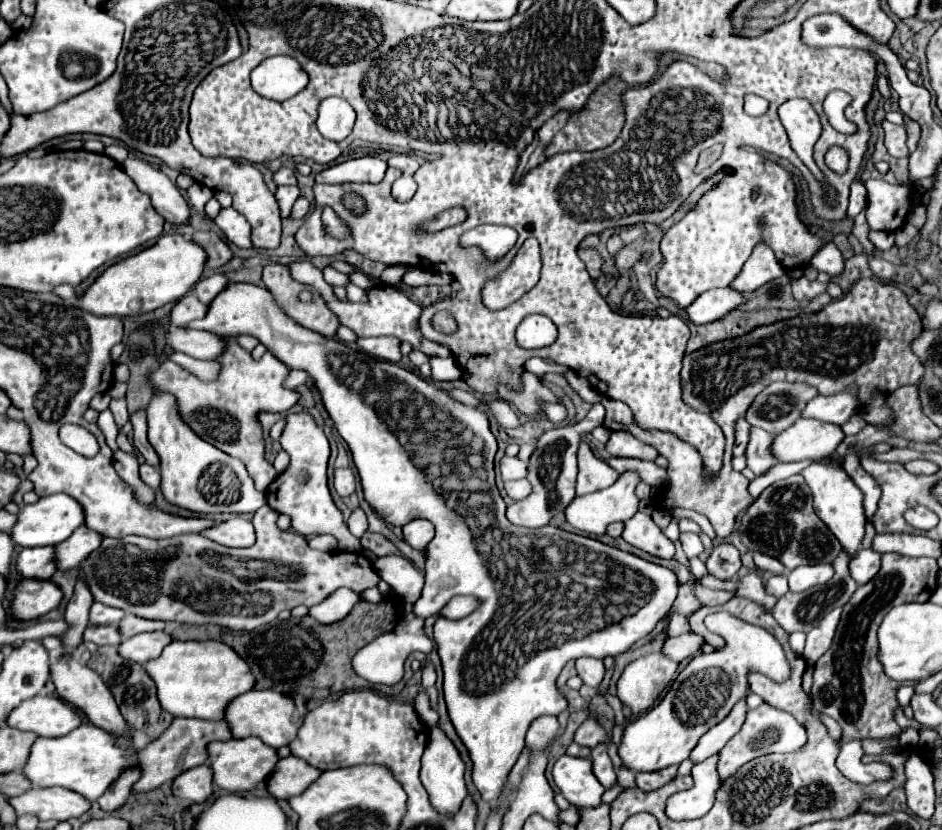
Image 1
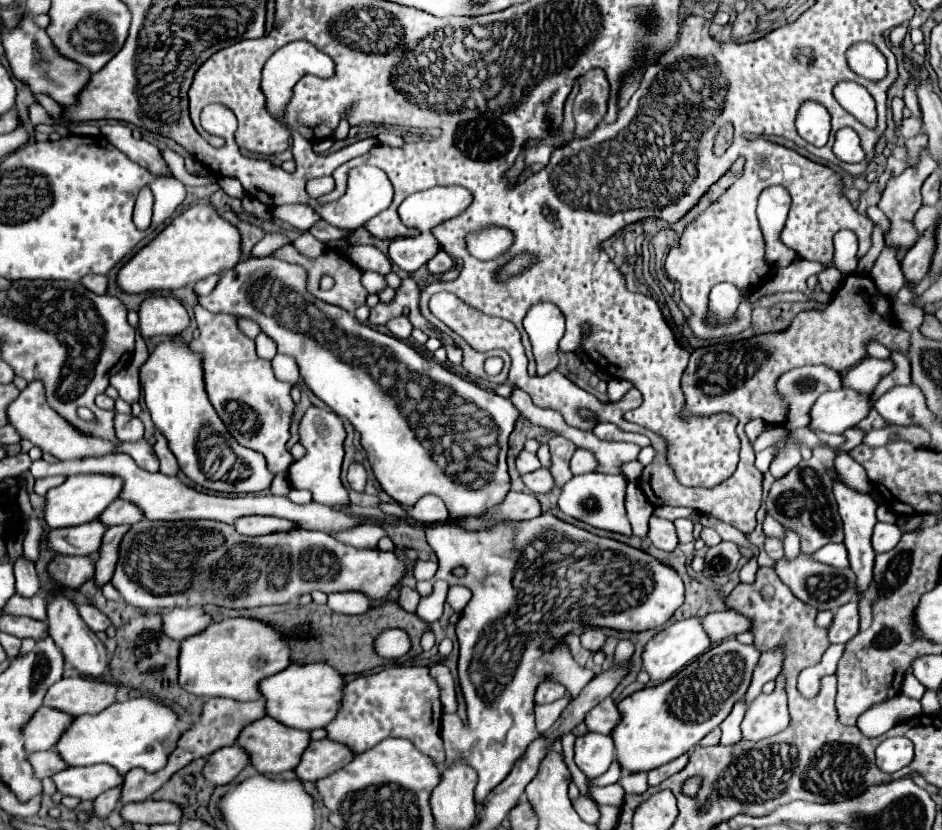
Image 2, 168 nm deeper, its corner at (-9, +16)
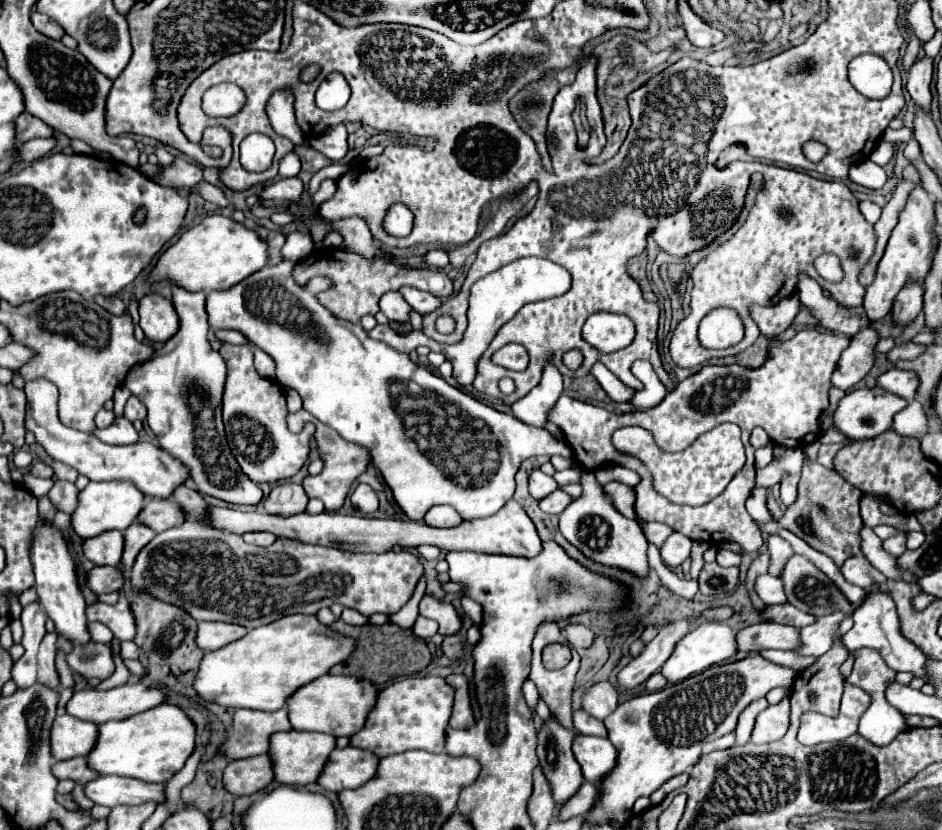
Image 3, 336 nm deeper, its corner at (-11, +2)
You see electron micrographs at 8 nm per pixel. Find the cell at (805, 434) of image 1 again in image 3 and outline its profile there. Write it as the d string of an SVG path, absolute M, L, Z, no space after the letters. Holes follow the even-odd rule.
M878 386L874 388L862 388L862 390L854 390L848 392L840 404L838 410L834 414L834 426L844 432L850 440L862 440L862 438L874 438L886 430L890 430L890 422L894 418L896 412L900 412L902 408L906 408L908 402L904 398L898 398L896 394L886 394L886 390L878 390Z

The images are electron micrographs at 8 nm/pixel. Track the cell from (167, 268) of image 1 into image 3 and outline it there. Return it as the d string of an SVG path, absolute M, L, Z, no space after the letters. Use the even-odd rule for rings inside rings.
M212 214L186 230L174 246L162 252L156 268L152 270L152 280L168 280L190 292L228 290L250 274L262 270L268 264L268 258L268 242L254 230L248 230L232 218Z

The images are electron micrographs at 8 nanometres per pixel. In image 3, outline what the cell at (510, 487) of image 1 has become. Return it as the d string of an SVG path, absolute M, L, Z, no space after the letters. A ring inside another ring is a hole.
M556 490L548 498L540 500L540 508L548 514L562 514L562 510L566 510L570 502L572 502L572 496L568 496L564 490Z

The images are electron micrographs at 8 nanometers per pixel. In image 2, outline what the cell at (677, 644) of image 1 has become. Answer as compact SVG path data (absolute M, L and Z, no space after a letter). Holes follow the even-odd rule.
M724 610L724 612L710 612L702 616L702 628L704 632L708 632L712 646L716 646L726 638L734 638L738 632L746 632L750 628L750 622L748 618L732 610Z

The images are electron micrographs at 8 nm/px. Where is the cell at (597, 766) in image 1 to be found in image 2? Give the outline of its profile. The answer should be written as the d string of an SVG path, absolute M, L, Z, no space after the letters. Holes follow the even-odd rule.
M614 760L612 766L610 766L610 770L608 770L606 774L600 776L600 778L592 780L592 784L596 784L596 786L608 786L608 784L614 784L614 782L620 778L620 774L622 774L622 768L620 768L618 760Z

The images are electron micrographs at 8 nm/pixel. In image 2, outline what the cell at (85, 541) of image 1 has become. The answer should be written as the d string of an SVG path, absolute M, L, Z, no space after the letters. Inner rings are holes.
M114 500L98 518L106 528L110 526L118 526L118 524L136 524L142 520L142 512L140 508L136 508L132 502L126 500Z

